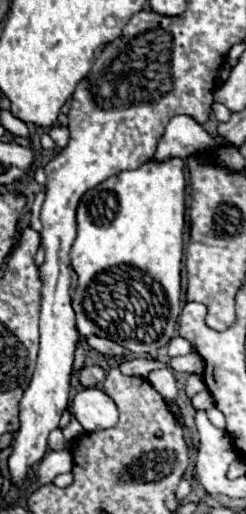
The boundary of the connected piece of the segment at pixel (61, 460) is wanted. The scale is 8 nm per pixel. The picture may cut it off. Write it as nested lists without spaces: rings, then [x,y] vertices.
[[[69,450],[49,452],[49,454],[39,462],[35,482],[37,482],[39,486],[51,484],[57,474],[61,474],[61,472],[71,472],[71,466],[73,466],[73,460],[71,460]]]

